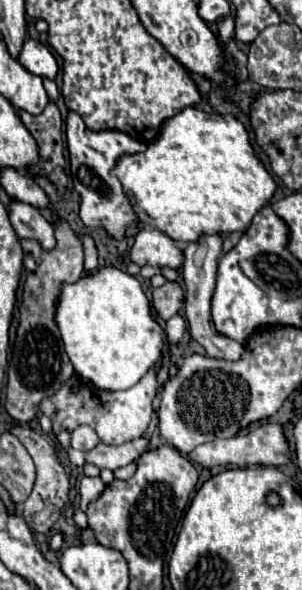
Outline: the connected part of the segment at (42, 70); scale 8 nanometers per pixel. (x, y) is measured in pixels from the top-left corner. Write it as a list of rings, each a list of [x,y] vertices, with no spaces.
[[[28,39],[18,55],[18,61],[34,75],[38,77],[56,77],[58,71],[58,63],[54,59],[54,55],[50,53],[50,49],[46,45],[42,45],[40,41]]]

